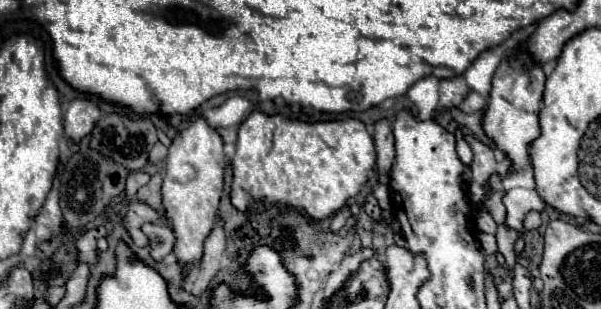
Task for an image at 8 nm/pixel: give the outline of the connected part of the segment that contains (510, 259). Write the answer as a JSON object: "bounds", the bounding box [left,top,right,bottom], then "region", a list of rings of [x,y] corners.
{"bounds":[495,225,520,273],"region":[[[500,225],[498,227],[498,231],[496,231],[495,237],[498,239],[498,249],[500,249],[500,251],[502,251],[502,255],[506,257],[506,265],[504,265],[504,269],[506,269],[508,273],[512,273],[514,263],[516,263],[514,245],[516,245],[516,241],[518,241],[520,233],[518,233],[516,229],[512,229],[512,227]]]}

